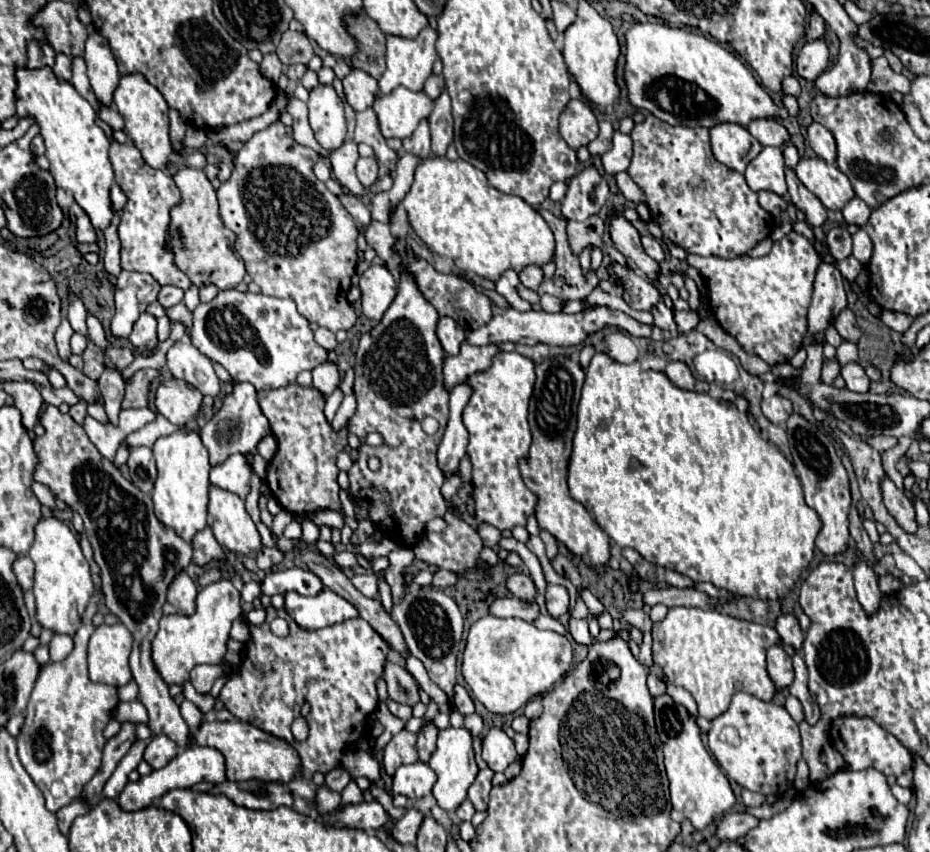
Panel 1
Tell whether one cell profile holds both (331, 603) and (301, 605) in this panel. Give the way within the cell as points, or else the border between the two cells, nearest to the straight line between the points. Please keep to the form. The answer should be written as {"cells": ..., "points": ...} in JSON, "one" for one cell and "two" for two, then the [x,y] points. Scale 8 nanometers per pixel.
{"cells":"one","points":[[316,604]]}

